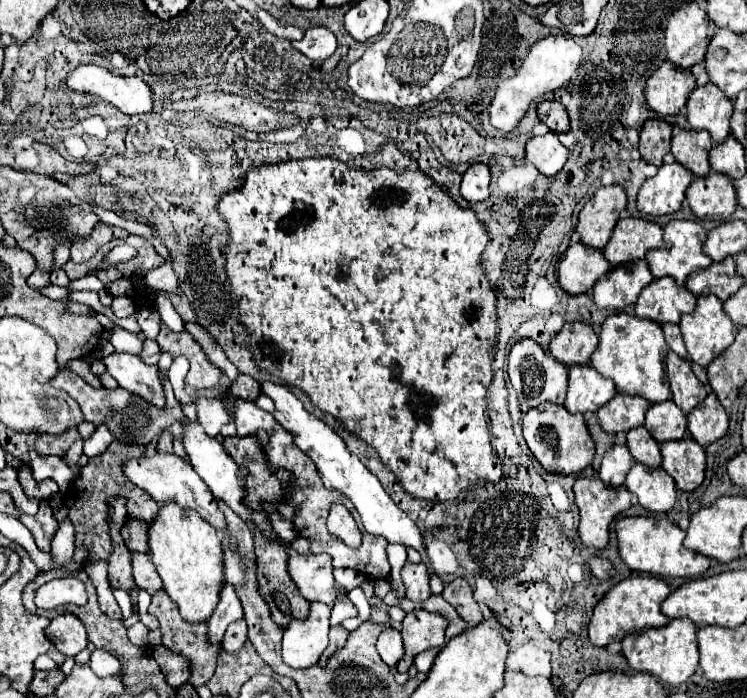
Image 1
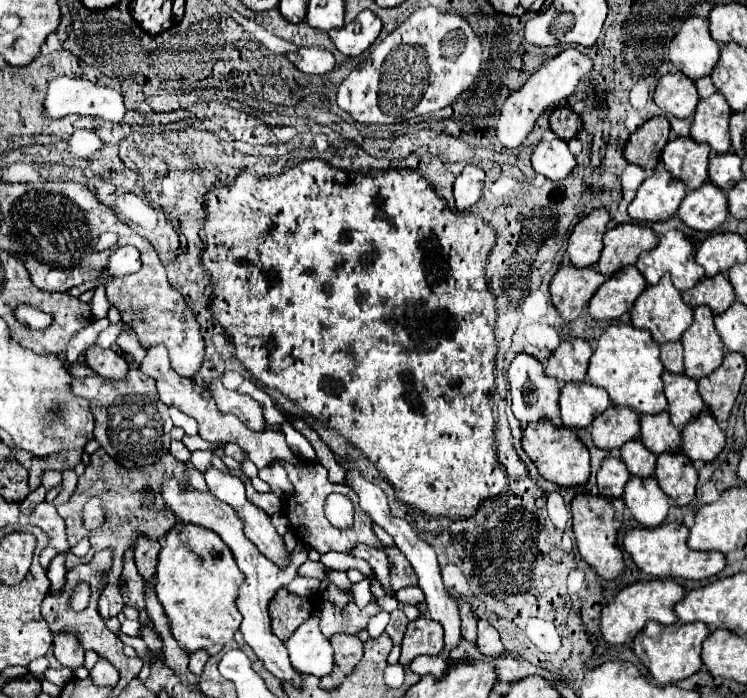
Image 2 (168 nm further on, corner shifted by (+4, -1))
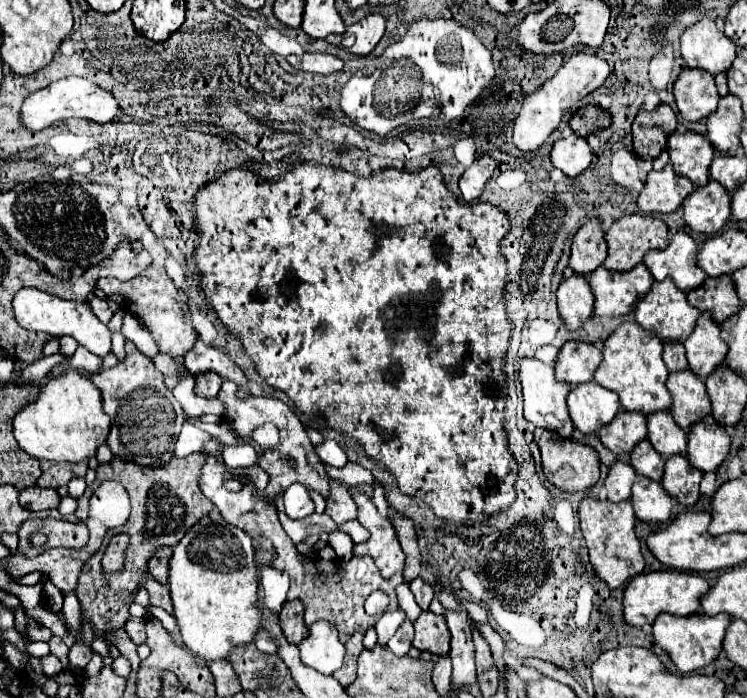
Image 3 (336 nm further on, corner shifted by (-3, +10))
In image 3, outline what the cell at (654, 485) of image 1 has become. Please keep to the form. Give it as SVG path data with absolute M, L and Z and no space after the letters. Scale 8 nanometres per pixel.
M639 477L631 489L631 503L637 519L647 523L665 523L671 517L673 499L665 493L659 481Z

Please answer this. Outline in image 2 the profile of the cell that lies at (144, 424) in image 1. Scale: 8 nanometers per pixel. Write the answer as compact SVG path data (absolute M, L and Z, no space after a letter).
M130 368L124 380L104 380L102 376L74 380L72 392L90 400L90 410L96 418L94 438L108 456L124 468L154 464L164 452L170 452L170 430L174 424L170 420L168 406L164 406L156 396L156 382L138 368Z

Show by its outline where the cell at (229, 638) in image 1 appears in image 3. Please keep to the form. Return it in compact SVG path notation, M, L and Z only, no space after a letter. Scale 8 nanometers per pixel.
M207 515L195 523L185 537L173 547L173 557L169 561L169 589L175 607L175 619L183 635L183 643L203 661L225 659L235 645L245 645L253 641L253 635L261 629L261 617L255 607L259 599L257 567L253 561L253 539L243 533L243 529L229 525L217 515Z

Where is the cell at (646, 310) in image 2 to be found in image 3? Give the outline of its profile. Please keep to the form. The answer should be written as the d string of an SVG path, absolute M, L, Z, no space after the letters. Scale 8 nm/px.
M667 277L663 281L655 281L651 285L651 289L647 291L647 295L635 307L635 319L637 319L637 323L641 327L653 331L655 335L659 333L659 337L663 341L681 341L683 343L691 335L691 331L693 331L695 321L697 321L699 315L701 315L701 311L695 309L695 307L691 307L687 303L685 293L673 285L671 277Z

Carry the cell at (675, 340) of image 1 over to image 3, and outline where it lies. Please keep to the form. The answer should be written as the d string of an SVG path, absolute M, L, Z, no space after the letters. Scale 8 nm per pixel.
M667 341L665 351L663 351L663 361L669 371L683 371L687 369L687 359L685 359L685 347L679 341Z

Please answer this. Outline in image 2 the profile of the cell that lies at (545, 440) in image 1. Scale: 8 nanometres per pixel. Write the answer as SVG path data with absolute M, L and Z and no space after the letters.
M536 422L524 430L522 438L524 452L536 464L540 476L548 482L554 482L562 488L576 488L588 482L590 476L590 456L586 446L578 440L578 436L568 428L554 428L550 422Z

